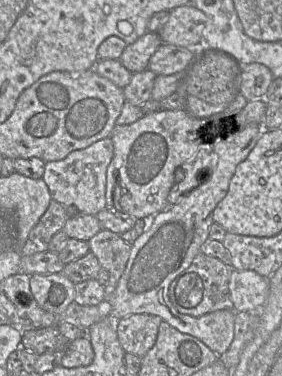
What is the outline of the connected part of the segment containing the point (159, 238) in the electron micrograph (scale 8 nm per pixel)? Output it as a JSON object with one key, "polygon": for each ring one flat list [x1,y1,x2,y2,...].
{"polygon":[[250,123,242,130,230,135,220,133,221,126,208,131,207,137,200,142,200,150,190,161,181,165,188,174,188,180,200,177,200,184,185,194,176,204,160,211,154,216,153,223,131,245,131,252,125,271,117,284,115,292,103,302,107,316,118,321,133,314,150,314,160,317,170,326,181,333,196,337,207,345,215,354,221,356,230,347,234,339,234,310,218,310,201,317,193,317,179,313,172,305,169,298,169,287,172,281,186,270,200,251,202,244,208,239,208,231,214,222,212,213,217,204,226,196,230,180,236,166,246,159,257,143,263,126,261,123]]}

